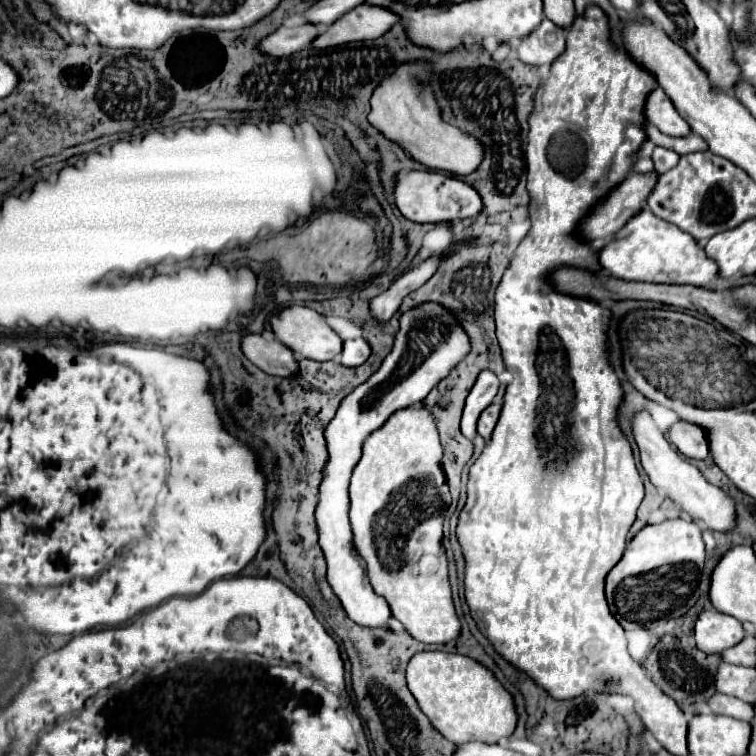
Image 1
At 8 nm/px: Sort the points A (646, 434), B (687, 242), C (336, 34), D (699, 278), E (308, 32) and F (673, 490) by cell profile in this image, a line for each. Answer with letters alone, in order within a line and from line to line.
A F
B D
C
E

